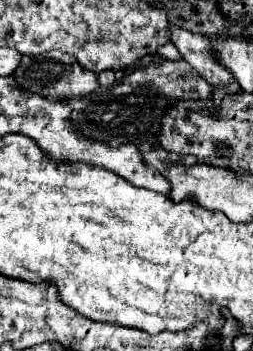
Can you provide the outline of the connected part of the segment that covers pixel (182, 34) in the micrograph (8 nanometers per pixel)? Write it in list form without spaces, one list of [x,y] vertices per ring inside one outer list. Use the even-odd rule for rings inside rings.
[[[171,27],[171,43],[177,47],[181,57],[193,65],[203,79],[211,85],[225,85],[231,79],[231,73],[211,57],[211,39],[205,35],[191,33],[181,27]]]

